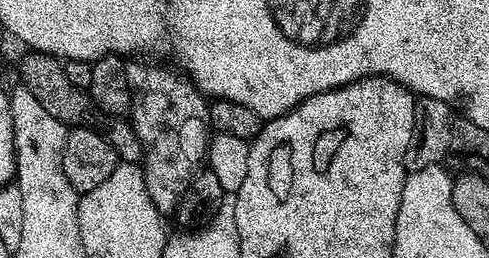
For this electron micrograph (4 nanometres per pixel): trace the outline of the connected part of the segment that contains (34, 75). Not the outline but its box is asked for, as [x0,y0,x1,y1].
[18,50,145,163]

